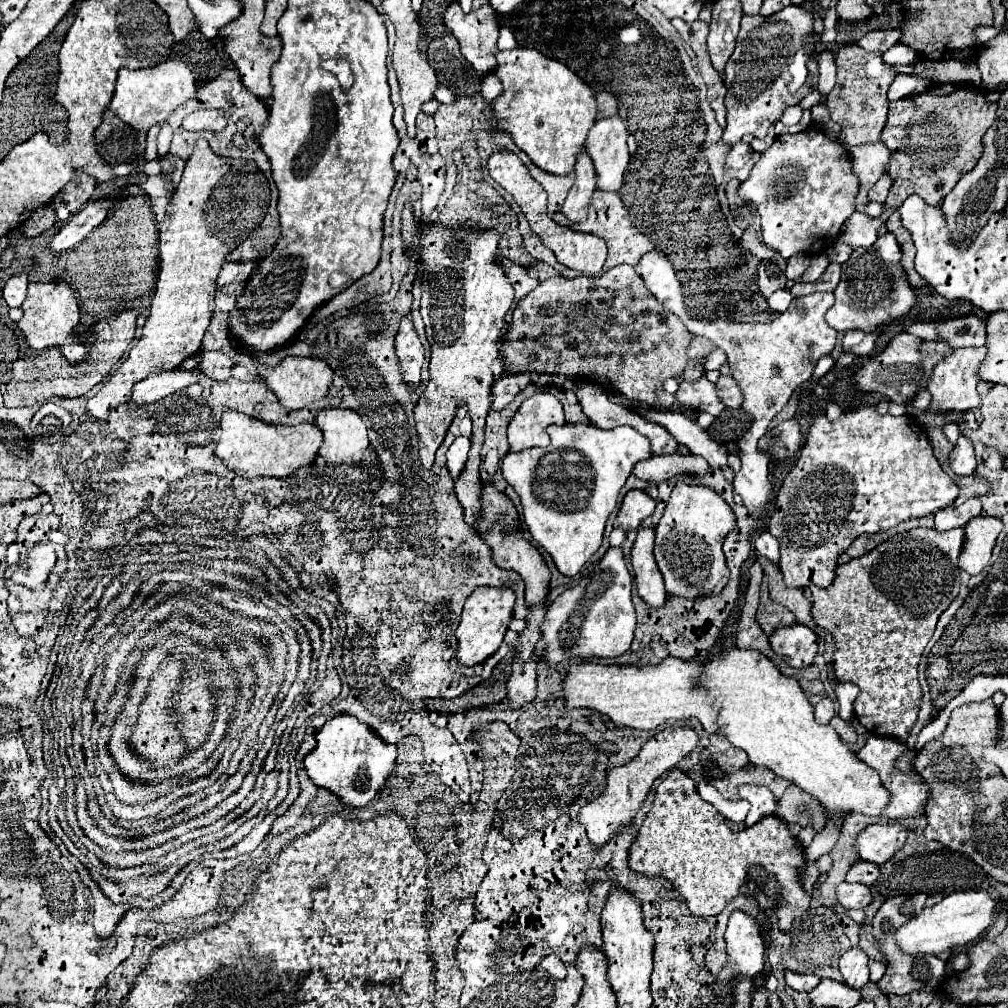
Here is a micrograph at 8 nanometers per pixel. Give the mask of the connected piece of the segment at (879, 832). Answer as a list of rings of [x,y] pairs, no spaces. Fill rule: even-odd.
[[[899,822],[871,824],[857,838],[859,856],[873,864],[885,864],[893,858],[895,852],[899,852],[905,846],[905,840],[907,828]]]

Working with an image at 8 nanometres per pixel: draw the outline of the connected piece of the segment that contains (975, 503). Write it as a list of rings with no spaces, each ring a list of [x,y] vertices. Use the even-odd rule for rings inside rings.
[[[969,498],[959,506],[947,506],[945,510],[935,514],[935,530],[951,530],[957,526],[965,526],[971,518],[981,514],[979,498]]]

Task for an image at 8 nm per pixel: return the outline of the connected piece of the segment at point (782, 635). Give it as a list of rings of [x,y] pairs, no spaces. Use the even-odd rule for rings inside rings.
[[[803,624],[779,626],[769,636],[769,642],[771,648],[793,668],[813,664],[813,658],[817,654],[817,634]]]

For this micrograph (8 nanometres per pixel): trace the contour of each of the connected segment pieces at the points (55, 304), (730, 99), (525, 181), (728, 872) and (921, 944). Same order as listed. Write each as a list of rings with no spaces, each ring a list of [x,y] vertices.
[[[31,282],[27,298],[21,306],[24,314],[19,320],[19,330],[25,336],[25,342],[33,350],[43,348],[61,348],[65,358],[71,363],[81,362],[87,354],[84,342],[73,336],[73,330],[79,326],[79,304],[75,298],[75,292],[69,288],[67,282]]]
[[[787,6],[771,16],[743,16],[741,30],[737,36],[737,48],[725,66],[725,106],[727,106],[727,128],[723,132],[725,144],[737,144],[743,134],[753,134],[763,140],[767,128],[779,120],[787,106],[799,104],[811,92],[811,80],[805,82],[797,92],[789,92],[789,64],[795,52],[803,50],[805,44],[813,44],[813,14],[803,6]]]
[[[499,150],[495,154],[489,156],[489,162],[487,162],[487,168],[489,168],[489,174],[491,178],[505,188],[505,192],[509,192],[513,196],[513,200],[519,204],[519,208],[523,210],[531,230],[541,238],[541,242],[551,248],[557,256],[557,260],[571,268],[571,270],[577,270],[577,272],[585,272],[587,276],[597,276],[597,272],[601,272],[601,268],[605,266],[605,258],[607,258],[607,246],[605,242],[601,242],[601,238],[597,238],[595,234],[579,234],[579,232],[573,232],[565,226],[559,226],[551,220],[551,216],[547,214],[545,210],[545,204],[547,204],[547,194],[543,190],[543,186],[539,186],[539,182],[535,182],[527,170],[527,166],[521,163],[521,160],[511,154],[511,152],[505,152],[505,150]]]
[[[673,768],[669,772],[669,776],[659,784],[655,802],[653,802],[647,818],[643,820],[643,824],[637,832],[637,838],[633,840],[633,844],[629,848],[631,872],[643,874],[643,876],[659,876],[659,878],[671,882],[671,886],[677,890],[677,900],[685,902],[689,912],[703,920],[709,916],[721,914],[733,898],[743,894],[745,880],[749,878],[749,866],[761,866],[765,872],[775,876],[775,880],[781,888],[781,900],[775,902],[779,930],[789,930],[791,922],[809,908],[811,896],[805,894],[803,884],[801,884],[801,874],[805,870],[805,864],[807,864],[807,860],[805,860],[801,842],[787,830],[787,824],[781,818],[771,814],[741,832],[731,832],[725,818],[699,796],[695,782],[679,768]]]
[[[971,890],[971,892],[953,892],[945,896],[939,904],[921,910],[915,918],[903,924],[895,932],[895,942],[903,954],[917,956],[917,954],[933,954],[939,956],[943,952],[951,952],[953,948],[961,948],[977,938],[981,938],[987,928],[993,926],[993,916],[999,910],[999,902],[991,898],[985,890]]]

